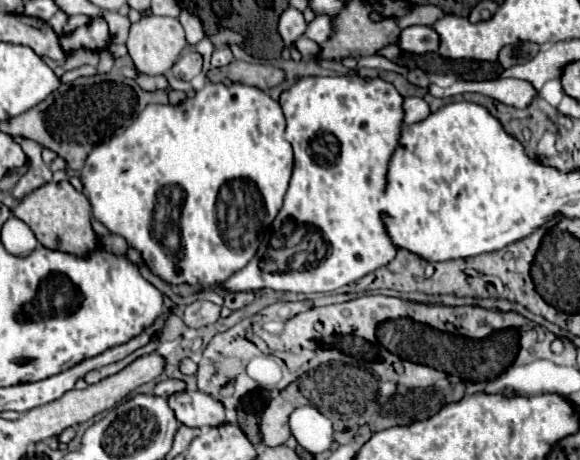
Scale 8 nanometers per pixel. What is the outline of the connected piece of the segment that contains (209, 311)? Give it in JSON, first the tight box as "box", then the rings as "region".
{"box":[184,301,220,327],"region":[[[194,301],[192,305],[184,307],[184,323],[188,327],[204,327],[210,323],[216,323],[220,319],[220,305],[210,301]]]}

